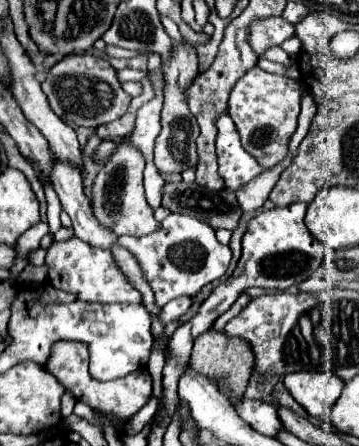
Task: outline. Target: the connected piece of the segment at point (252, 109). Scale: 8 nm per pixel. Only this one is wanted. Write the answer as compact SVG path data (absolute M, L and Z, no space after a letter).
M261 68L245 72L229 94L227 114L235 122L243 148L265 168L273 168L287 158L289 138L297 130L301 86L297 80L279 74L267 74Z

